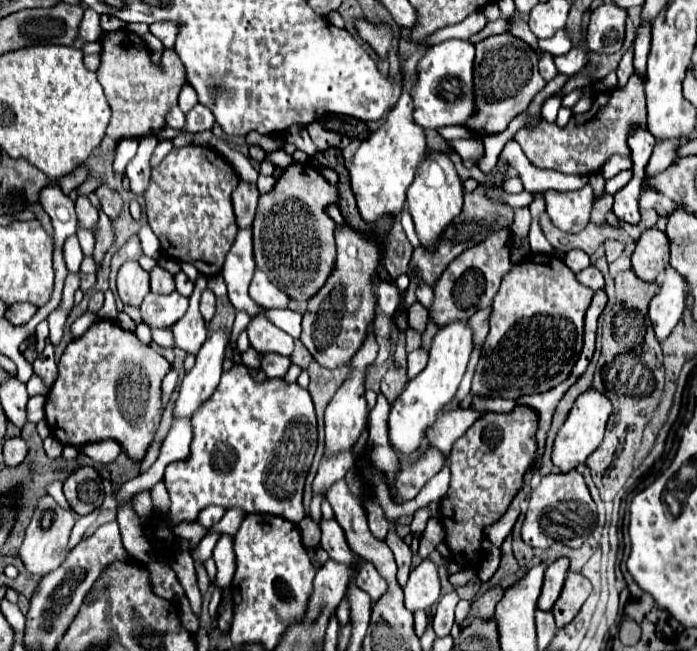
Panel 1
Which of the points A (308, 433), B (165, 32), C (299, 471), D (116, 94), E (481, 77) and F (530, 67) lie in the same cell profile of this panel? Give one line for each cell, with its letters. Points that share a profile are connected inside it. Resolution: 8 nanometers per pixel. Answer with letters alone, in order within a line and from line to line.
A C
B
D
E F

